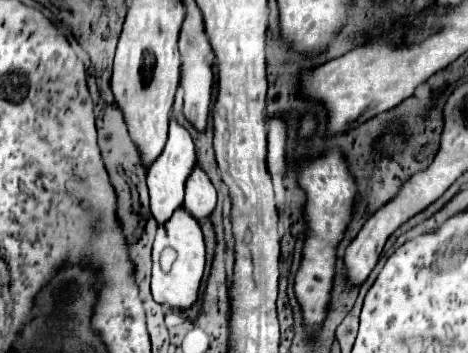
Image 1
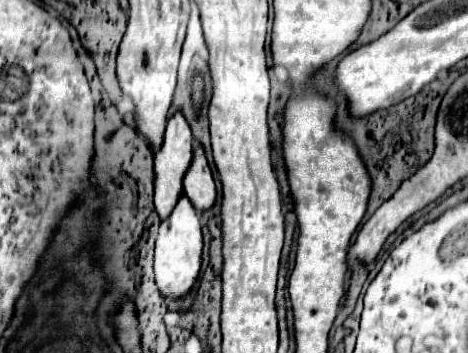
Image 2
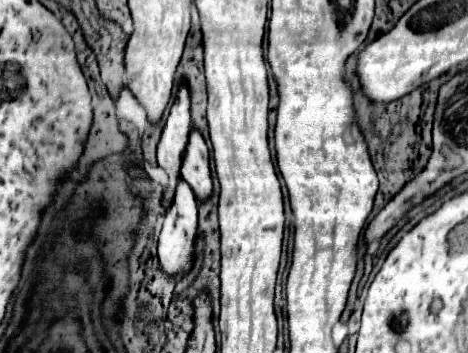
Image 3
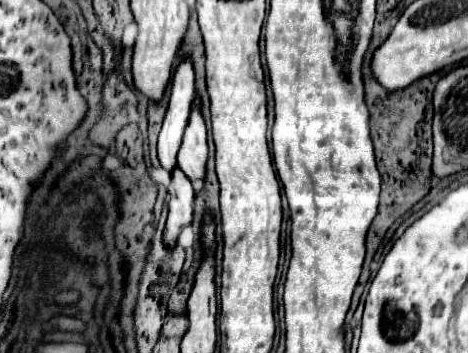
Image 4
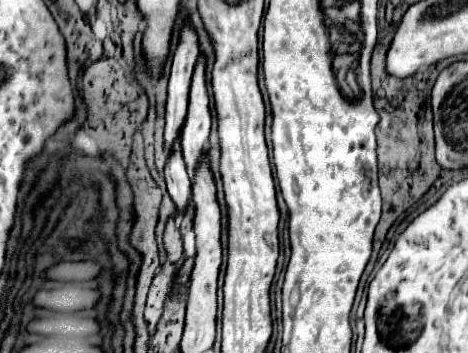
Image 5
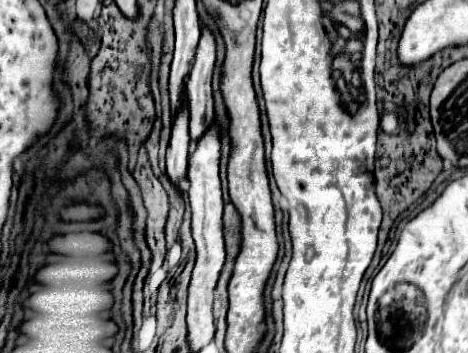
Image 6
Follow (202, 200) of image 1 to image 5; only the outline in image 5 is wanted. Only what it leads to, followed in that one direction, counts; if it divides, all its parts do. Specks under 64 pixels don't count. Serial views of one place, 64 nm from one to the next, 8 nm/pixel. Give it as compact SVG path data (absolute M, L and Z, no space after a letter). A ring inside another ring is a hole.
M200 54L190 82L188 114L182 128L184 162L190 174L196 168L196 158L200 158L200 152L204 152L208 144L210 126L212 126L212 112L210 112L210 96L206 88L206 56Z

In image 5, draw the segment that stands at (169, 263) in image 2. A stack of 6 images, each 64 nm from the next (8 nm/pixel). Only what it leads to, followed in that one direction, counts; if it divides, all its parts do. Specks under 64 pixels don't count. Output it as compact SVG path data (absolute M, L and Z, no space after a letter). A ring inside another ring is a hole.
M178 136L172 144L172 150L170 150L170 156L168 156L168 162L166 162L166 168L164 168L164 178L166 178L166 184L168 184L168 192L172 196L172 200L176 202L178 210L184 212L188 202L190 202L190 176L186 172L186 164L184 164L184 158L182 158L182 136Z

